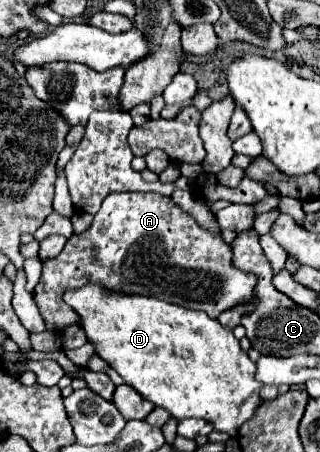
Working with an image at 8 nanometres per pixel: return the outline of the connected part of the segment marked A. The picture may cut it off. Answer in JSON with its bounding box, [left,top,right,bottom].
[34,192,256,332]

